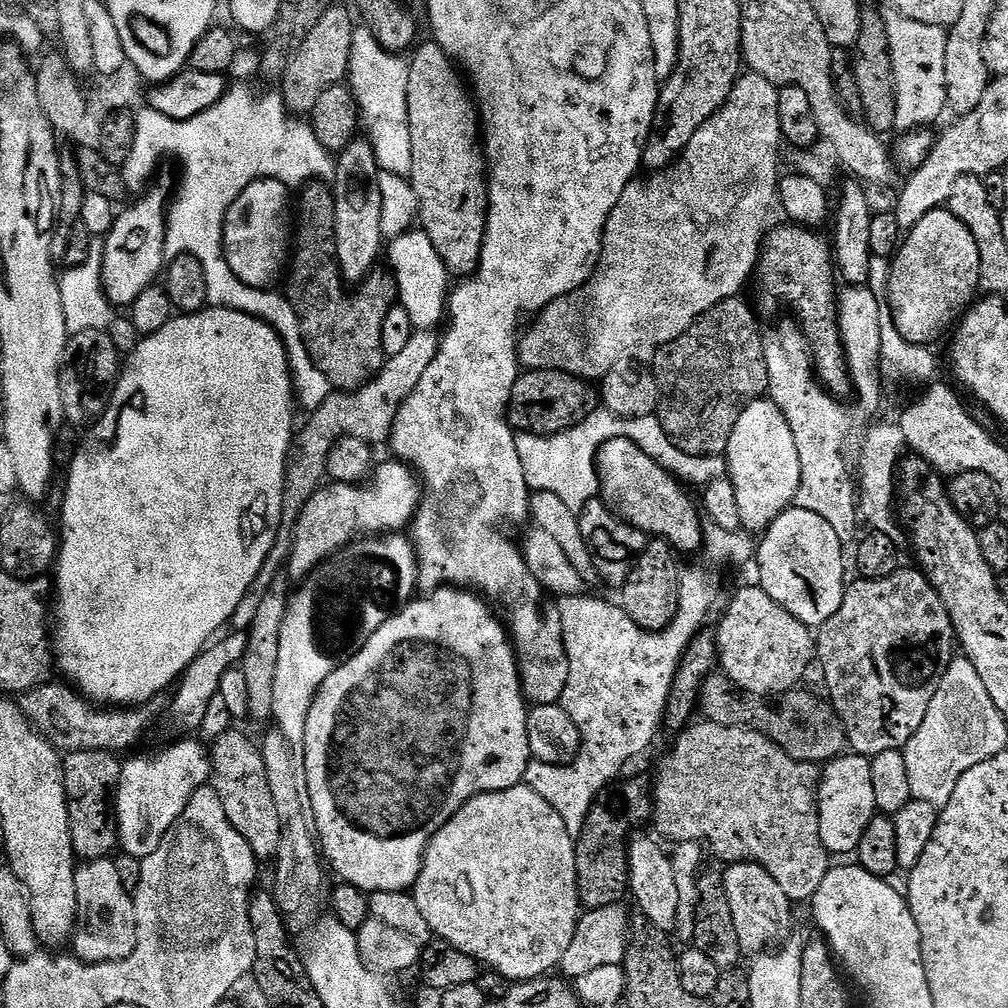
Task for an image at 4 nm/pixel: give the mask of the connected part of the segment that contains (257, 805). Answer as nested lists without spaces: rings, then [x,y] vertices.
[[[236,730],[223,732],[211,745],[210,759],[216,794],[224,804],[228,821],[236,827],[238,834],[242,834],[242,838],[248,840],[257,861],[264,862],[267,856],[268,859],[275,857],[280,851],[282,826],[278,806],[274,806],[274,794],[270,792],[270,782],[266,778],[264,755],[260,753],[257,741]]]

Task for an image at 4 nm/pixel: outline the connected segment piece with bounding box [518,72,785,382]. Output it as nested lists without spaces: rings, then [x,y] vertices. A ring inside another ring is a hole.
[[[748,72],[741,75],[736,85],[732,88],[730,98],[707,122],[700,127],[698,134],[690,138],[680,157],[675,164],[662,172],[653,172],[645,175],[645,180],[634,178],[622,190],[622,198],[608,215],[604,227],[604,240],[600,243],[600,259],[592,270],[592,277],[581,288],[576,288],[570,294],[550,302],[538,313],[532,324],[532,329],[525,331],[518,340],[518,359],[525,369],[554,370],[565,372],[571,376],[578,376],[581,380],[599,382],[612,368],[621,367],[625,362],[640,362],[636,360],[651,361],[656,351],[678,338],[706,310],[718,306],[718,302],[729,300],[731,296],[740,296],[743,293],[744,283],[751,281],[754,271],[760,261],[760,249],[769,231],[768,215],[778,204],[778,189],[782,179],[780,172],[780,144],[785,143],[782,126],[780,125],[780,88],[757,72]]]

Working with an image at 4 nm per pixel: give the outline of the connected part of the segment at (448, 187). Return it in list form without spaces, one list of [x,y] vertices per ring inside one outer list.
[[[435,42],[427,43],[424,45],[421,43],[411,53],[412,61],[409,59],[406,64],[408,129],[413,152],[410,183],[419,204],[419,223],[424,233],[429,236],[430,242],[434,244],[434,249],[441,256],[449,273],[468,274],[480,263],[480,251],[484,245],[484,221],[488,210],[486,157],[482,151],[482,121],[469,89],[465,85],[465,89],[460,85],[462,76],[457,65],[445,54],[442,46]]]

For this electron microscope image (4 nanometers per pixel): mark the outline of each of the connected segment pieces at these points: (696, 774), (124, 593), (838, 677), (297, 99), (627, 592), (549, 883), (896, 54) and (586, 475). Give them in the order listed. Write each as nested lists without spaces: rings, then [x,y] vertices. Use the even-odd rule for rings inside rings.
[[[707,722],[693,723],[691,726],[683,729],[676,740],[676,745],[664,756],[664,761],[660,764],[660,769],[656,772],[656,789],[650,792],[650,816],[656,819],[656,828],[676,844],[694,842],[701,845],[712,847],[720,856],[725,856],[728,862],[751,862],[761,864],[782,886],[782,890],[793,902],[811,901],[812,895],[822,886],[822,878],[826,878],[830,867],[830,853],[822,842],[822,834],[819,833],[819,805],[817,796],[820,790],[821,769],[814,764],[803,764],[801,760],[790,758],[774,742],[770,742],[762,734],[751,732],[749,728],[731,728],[721,724],[709,724]]]
[[[205,306],[198,312],[173,315],[172,320],[166,322],[166,326],[162,326],[162,330],[143,337],[139,342],[141,344],[137,348],[135,345],[123,361],[120,379],[116,381],[116,389],[112,391],[112,396],[108,399],[108,409],[102,413],[95,424],[91,425],[92,436],[85,438],[84,445],[77,450],[76,457],[72,460],[72,469],[68,472],[68,489],[62,492],[62,511],[59,513],[59,515],[61,514],[60,520],[64,523],[64,532],[62,528],[58,536],[58,555],[54,565],[54,573],[56,572],[56,584],[54,580],[54,652],[58,657],[59,669],[61,666],[72,678],[70,680],[71,687],[85,700],[97,706],[144,706],[150,702],[147,700],[154,699],[163,688],[170,687],[169,689],[171,689],[194,662],[194,658],[209,647],[210,641],[217,635],[215,632],[239,610],[240,603],[247,598],[248,591],[255,586],[256,579],[259,578],[260,571],[263,570],[264,563],[267,562],[268,555],[271,554],[272,547],[276,544],[272,535],[276,532],[275,524],[284,516],[284,487],[287,489],[290,484],[290,459],[288,460],[288,455],[291,454],[292,448],[294,452],[294,433],[298,428],[298,423],[296,424],[298,401],[292,378],[292,362],[288,358],[288,346],[284,343],[284,337],[265,320],[260,320],[257,316],[251,316],[238,310]],[[260,496],[264,496],[264,525],[261,526],[257,536],[248,536],[248,528],[244,523],[247,522],[252,507],[259,502]]]
[[[902,566],[894,574],[877,580],[856,578],[853,584],[851,581],[845,587],[842,606],[838,606],[838,614],[834,614],[834,618],[830,618],[825,624],[820,625],[818,629],[816,654],[818,668],[820,664],[821,670],[824,671],[824,684],[828,687],[826,696],[840,720],[843,721],[845,730],[848,731],[849,749],[856,753],[857,756],[873,758],[880,754],[885,754],[886,751],[901,751],[908,745],[910,738],[914,738],[918,726],[922,726],[922,718],[926,718],[926,710],[930,710],[930,701],[934,699],[934,694],[938,694],[938,682],[942,682],[942,674],[946,674],[950,662],[958,652],[956,631],[950,622],[950,614],[946,610],[942,598],[934,590],[932,583],[924,577],[923,572],[915,567],[912,568]]]
[[[340,6],[327,8],[313,28],[293,47],[282,83],[284,107],[293,117],[307,117],[325,90],[347,77],[354,31],[353,13],[349,12]]]
[[[659,538],[649,539],[644,553],[636,557],[632,565],[628,581],[623,586],[622,607],[633,622],[647,632],[660,632],[674,622],[680,605],[680,573],[681,565],[676,565],[677,553],[671,544]]]
[[[521,782],[510,790],[501,792],[487,792],[481,796],[475,796],[470,802],[466,802],[449,819],[446,826],[442,827],[432,836],[429,845],[428,859],[420,871],[418,881],[419,895],[421,896],[421,908],[431,926],[433,933],[449,947],[459,949],[462,953],[475,960],[479,965],[493,972],[502,974],[510,982],[524,983],[526,980],[536,980],[545,977],[552,968],[559,965],[565,956],[567,947],[573,941],[574,930],[582,914],[580,895],[577,892],[577,866],[576,866],[576,840],[570,831],[570,825],[527,783]]]
[[[888,10],[883,13],[890,58],[896,79],[896,127],[897,133],[915,132],[917,128],[932,126],[948,108],[946,84],[946,42],[948,33],[926,22],[914,22],[901,12]]]
[[[607,410],[599,411],[593,411],[581,424],[575,424],[565,432],[553,436],[517,435],[518,458],[532,492],[554,494],[554,498],[560,498],[566,506],[570,506],[572,512],[579,513],[586,506],[586,502],[597,499],[596,454],[605,442],[614,438],[633,440],[643,452],[654,458],[654,462],[658,462],[658,466],[662,466],[685,485],[691,486],[695,482],[697,457],[678,450],[678,446],[670,442],[666,430],[662,430],[655,415],[646,416],[643,420],[622,420]]]

